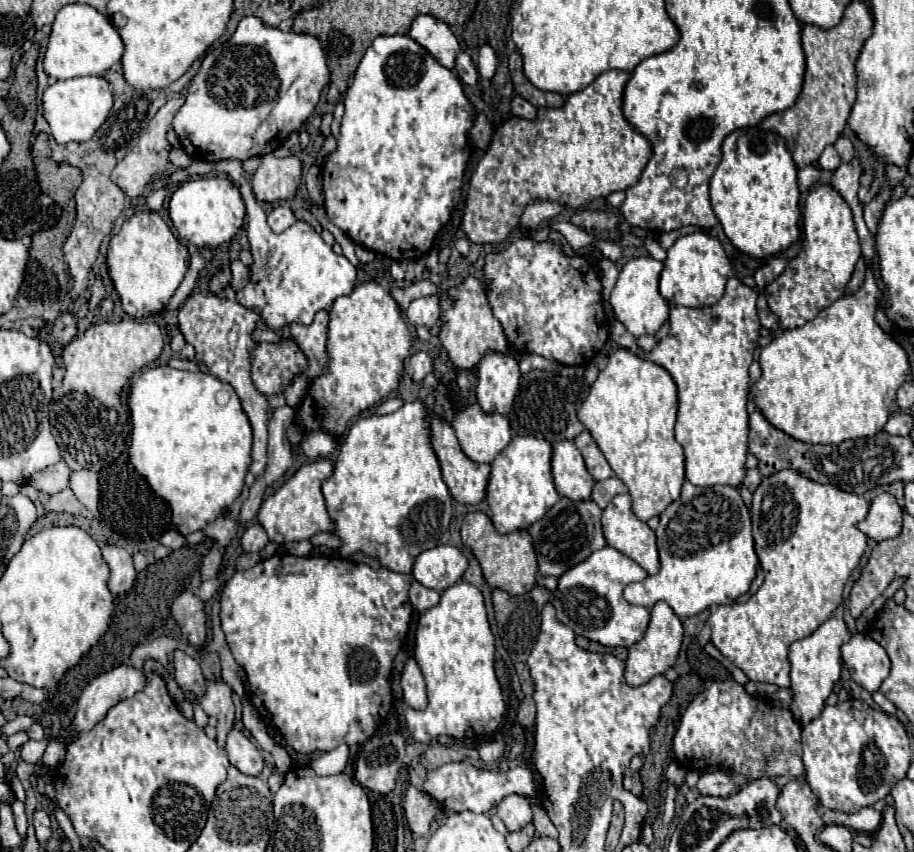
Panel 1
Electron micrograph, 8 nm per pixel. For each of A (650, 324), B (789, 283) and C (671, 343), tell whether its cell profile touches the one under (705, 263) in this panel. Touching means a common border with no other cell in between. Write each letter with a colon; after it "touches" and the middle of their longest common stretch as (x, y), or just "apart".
A: touches (658, 286)
B: apart
C: touches (708, 305)

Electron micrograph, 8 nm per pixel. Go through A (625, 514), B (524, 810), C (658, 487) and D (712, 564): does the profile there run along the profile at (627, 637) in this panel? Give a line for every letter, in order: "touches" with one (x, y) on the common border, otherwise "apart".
A: touches (628, 557)
B: apart
C: apart
D: touches (627, 600)

